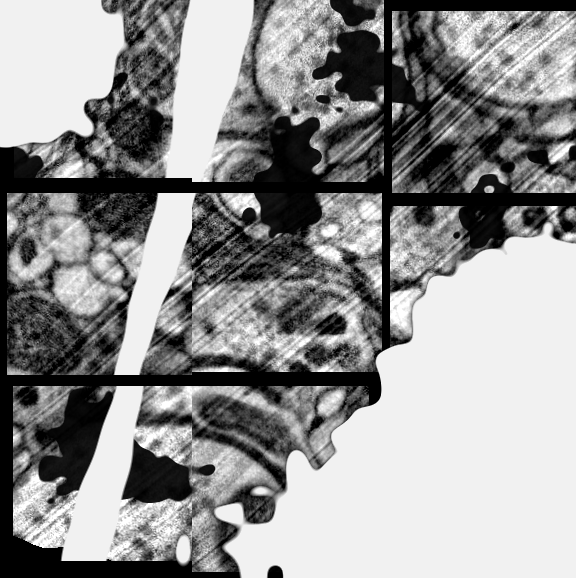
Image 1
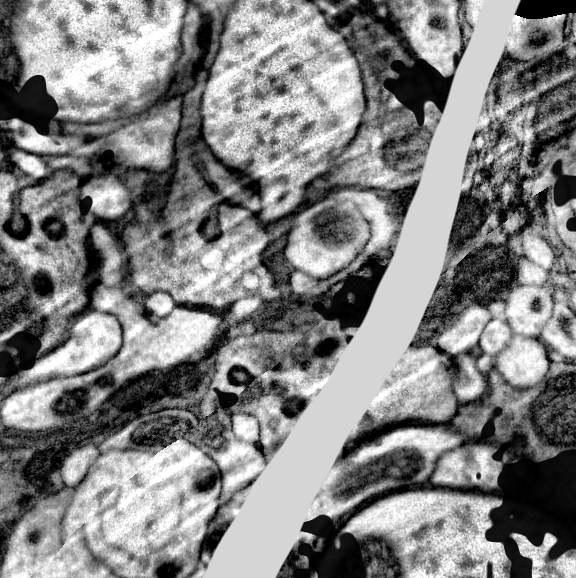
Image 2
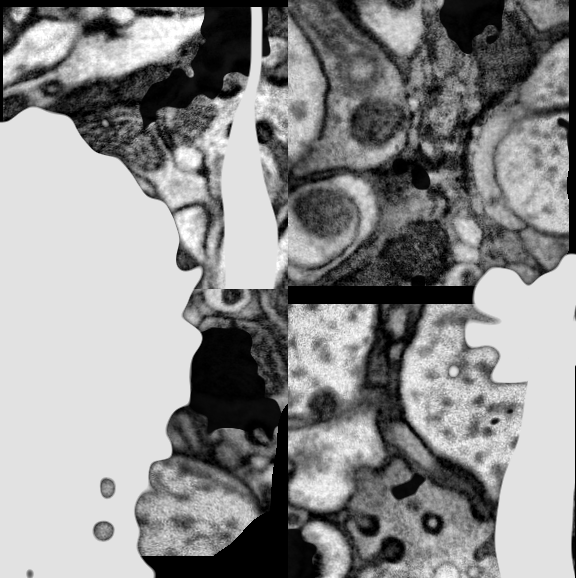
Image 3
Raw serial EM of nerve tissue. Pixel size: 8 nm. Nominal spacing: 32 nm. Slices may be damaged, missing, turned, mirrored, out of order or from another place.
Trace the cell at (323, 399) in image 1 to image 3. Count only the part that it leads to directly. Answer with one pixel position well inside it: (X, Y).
(189, 160)

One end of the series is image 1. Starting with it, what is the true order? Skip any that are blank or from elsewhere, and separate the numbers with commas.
1, 2, 3

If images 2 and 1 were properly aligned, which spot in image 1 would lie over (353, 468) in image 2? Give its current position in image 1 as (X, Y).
(268, 420)

